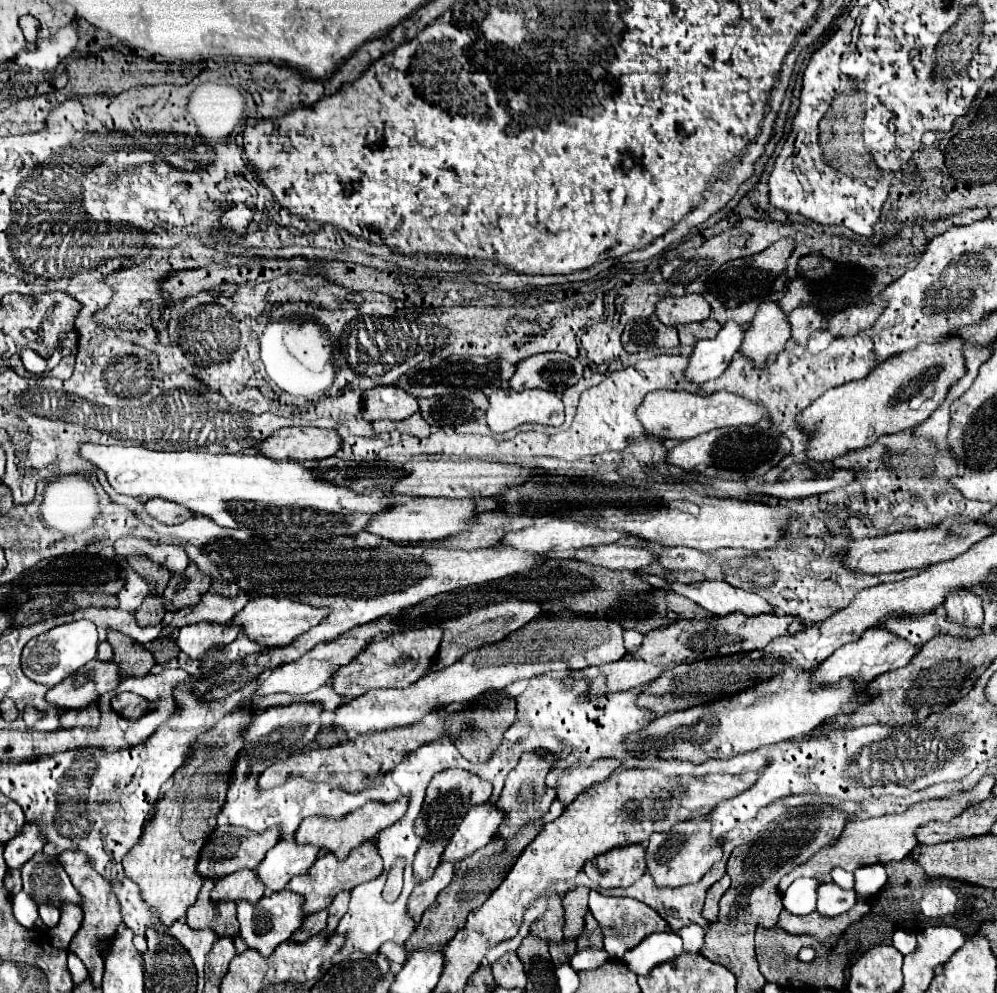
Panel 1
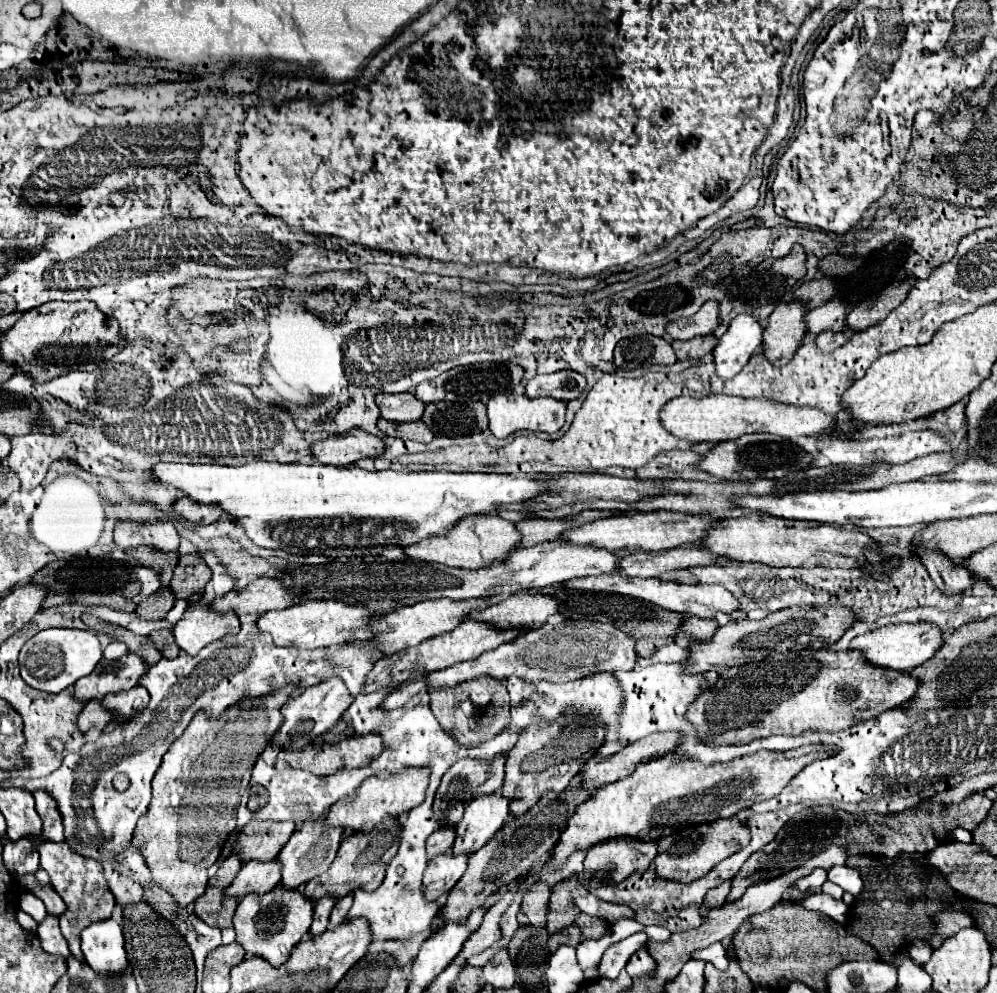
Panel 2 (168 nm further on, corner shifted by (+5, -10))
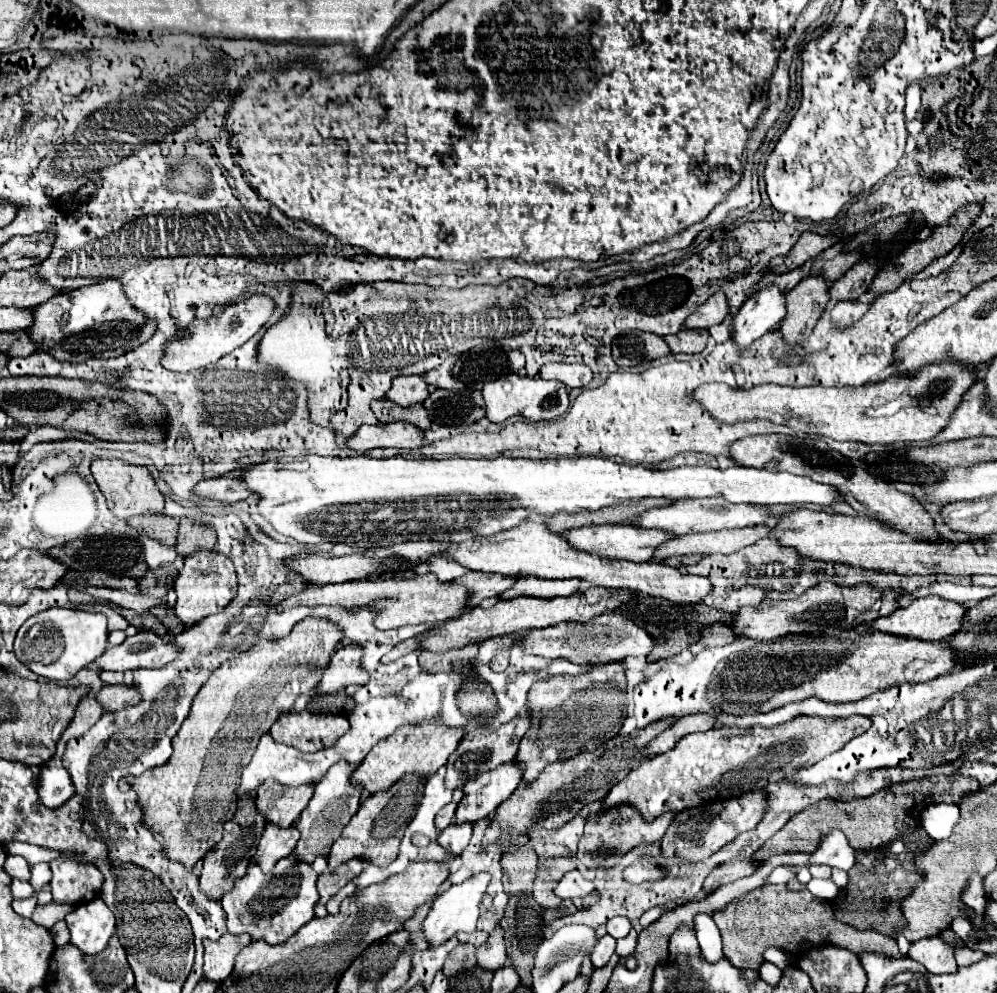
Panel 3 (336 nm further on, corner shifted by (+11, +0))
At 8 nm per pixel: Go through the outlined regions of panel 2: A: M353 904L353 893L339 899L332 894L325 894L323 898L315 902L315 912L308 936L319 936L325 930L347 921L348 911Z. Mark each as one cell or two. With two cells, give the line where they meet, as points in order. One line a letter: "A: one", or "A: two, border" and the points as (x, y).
A: two, border (337, 899), (330, 910), (328, 918), (328, 925), (330, 927)

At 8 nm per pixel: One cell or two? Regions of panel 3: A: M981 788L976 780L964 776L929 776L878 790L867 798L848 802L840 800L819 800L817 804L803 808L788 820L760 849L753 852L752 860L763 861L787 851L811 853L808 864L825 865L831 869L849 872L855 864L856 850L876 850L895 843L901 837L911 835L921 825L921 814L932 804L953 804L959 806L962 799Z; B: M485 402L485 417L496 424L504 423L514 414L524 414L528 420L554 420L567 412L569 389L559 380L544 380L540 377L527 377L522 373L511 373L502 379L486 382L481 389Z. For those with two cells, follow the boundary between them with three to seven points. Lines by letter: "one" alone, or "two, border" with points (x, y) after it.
A: two, border (856, 849), (847, 841), (845, 835), (840, 830), (832, 830), (819, 842), (811, 853)
B: one

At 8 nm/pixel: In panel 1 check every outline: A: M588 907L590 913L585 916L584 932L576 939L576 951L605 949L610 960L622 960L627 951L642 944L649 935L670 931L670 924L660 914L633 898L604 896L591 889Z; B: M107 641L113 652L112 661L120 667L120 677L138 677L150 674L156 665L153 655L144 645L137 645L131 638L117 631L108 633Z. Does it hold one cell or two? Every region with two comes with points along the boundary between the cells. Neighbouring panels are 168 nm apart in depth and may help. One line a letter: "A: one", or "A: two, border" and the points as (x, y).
A: two, border (590, 912), (600, 928), (604, 948)
B: one

